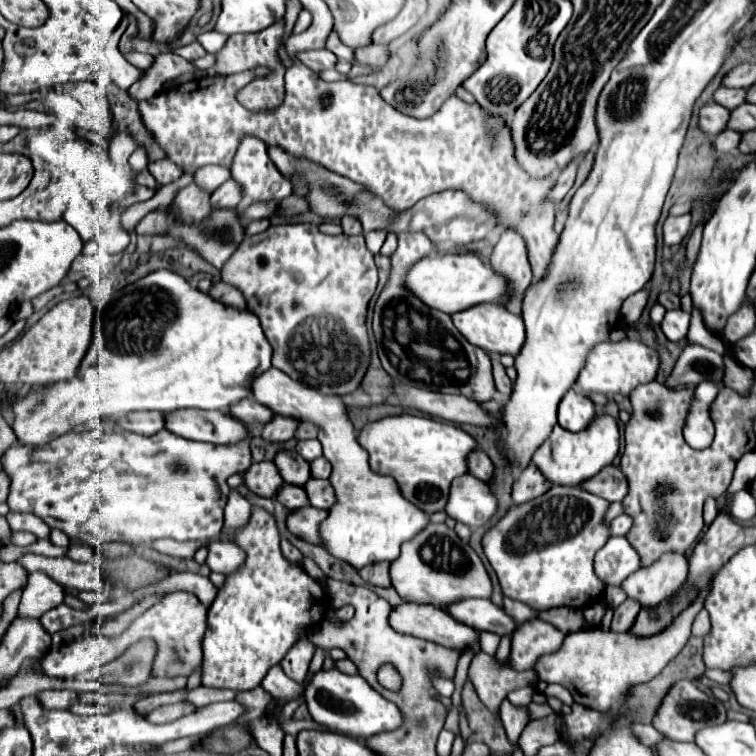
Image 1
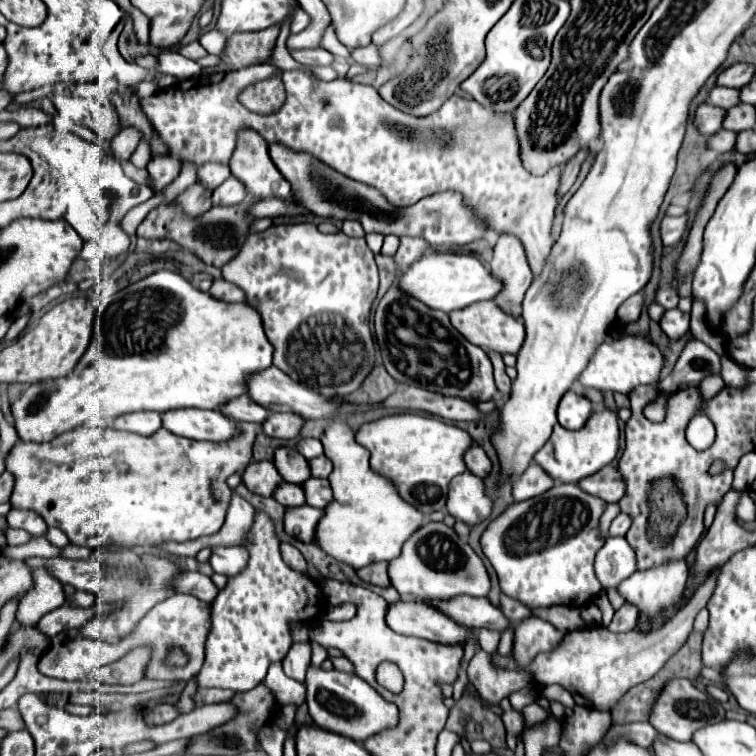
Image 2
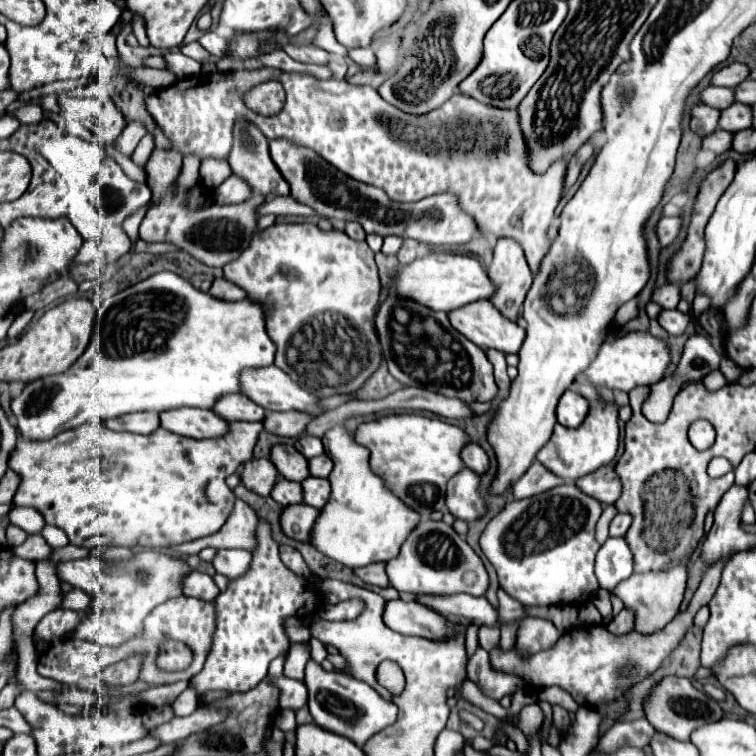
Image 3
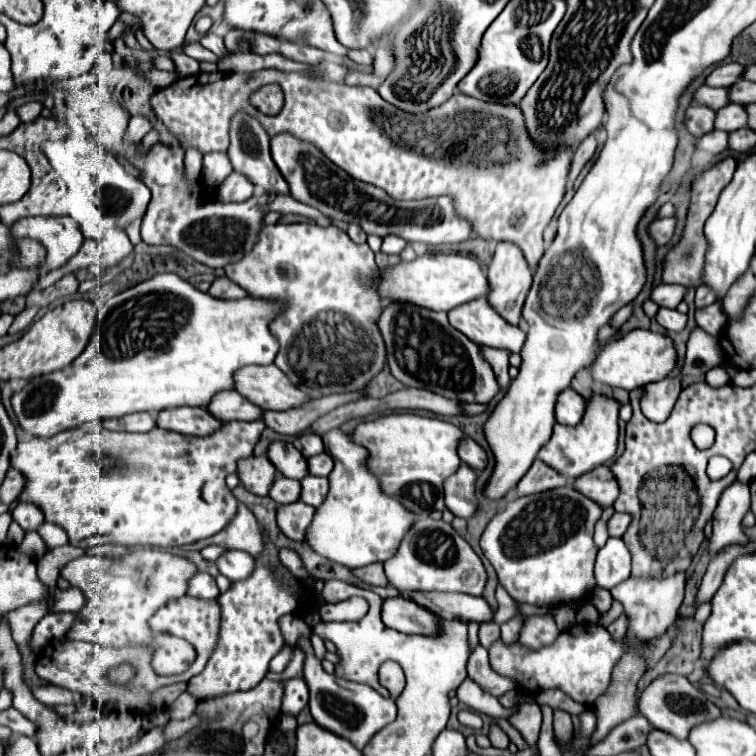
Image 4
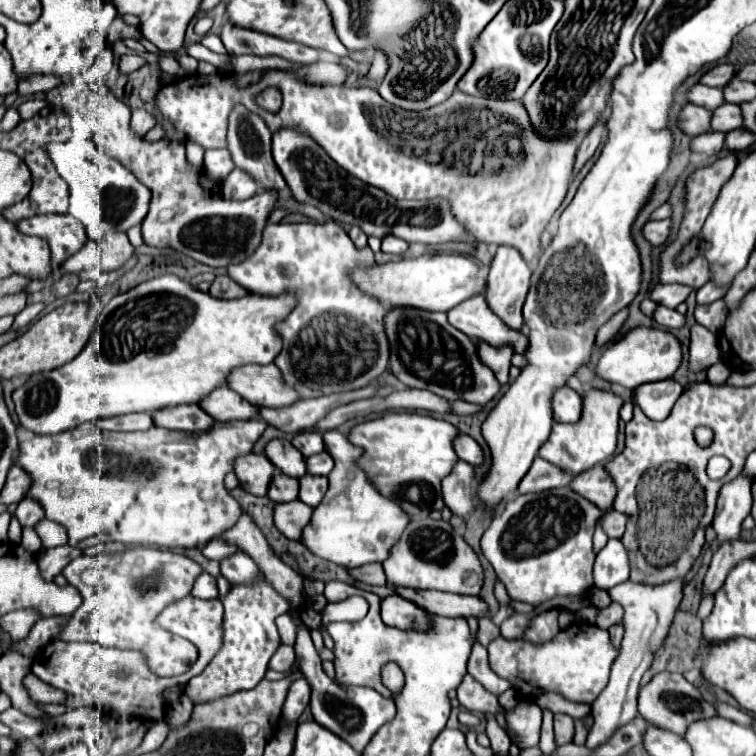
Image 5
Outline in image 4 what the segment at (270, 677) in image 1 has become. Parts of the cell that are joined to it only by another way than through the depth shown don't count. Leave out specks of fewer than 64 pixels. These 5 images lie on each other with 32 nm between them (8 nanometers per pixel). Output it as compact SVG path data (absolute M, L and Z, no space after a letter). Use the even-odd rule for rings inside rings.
M284 646L284 648L276 654L276 658L272 658L270 670L272 670L272 672L284 672L284 668L286 668L288 662L290 662L290 658L292 658L292 648L290 648L290 646ZM292 678L284 680L284 700L282 700L282 712L298 716L300 710L308 704L308 686L304 678Z

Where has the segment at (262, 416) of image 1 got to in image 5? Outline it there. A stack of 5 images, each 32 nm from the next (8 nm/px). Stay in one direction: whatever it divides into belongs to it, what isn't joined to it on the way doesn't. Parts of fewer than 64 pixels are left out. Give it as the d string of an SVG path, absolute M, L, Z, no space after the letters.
M216 388L212 394L204 396L204 404L200 404L218 422L230 420L250 420L258 416L258 408L244 400L240 394L232 392L230 388Z

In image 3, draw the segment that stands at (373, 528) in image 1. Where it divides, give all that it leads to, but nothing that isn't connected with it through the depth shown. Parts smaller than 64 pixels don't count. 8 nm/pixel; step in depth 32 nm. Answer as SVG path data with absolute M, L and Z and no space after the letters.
M334 426L322 436L326 454L334 462L334 470L328 480L332 492L328 504L320 508L320 520L312 528L310 544L324 556L346 564L348 568L362 568L372 562L388 562L400 552L400 546L408 532L420 522L420 514L408 508L400 498L396 498L368 466L370 452L356 444L352 434L344 426Z

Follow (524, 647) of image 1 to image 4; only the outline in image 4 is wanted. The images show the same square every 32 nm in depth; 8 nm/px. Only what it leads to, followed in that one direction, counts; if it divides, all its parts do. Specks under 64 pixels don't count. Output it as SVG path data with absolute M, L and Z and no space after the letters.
M546 614L546 616L530 616L526 618L526 624L520 632L520 642L528 644L530 648L542 648L552 644L552 640L556 640L556 636L560 634L554 616Z

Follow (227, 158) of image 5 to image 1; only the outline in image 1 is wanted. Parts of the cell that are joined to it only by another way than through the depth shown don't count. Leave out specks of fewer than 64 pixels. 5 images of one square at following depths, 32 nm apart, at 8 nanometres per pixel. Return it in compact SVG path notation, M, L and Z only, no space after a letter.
M208 164L208 166L196 170L194 182L196 182L200 188L212 192L212 190L216 190L220 184L224 184L228 178L230 178L230 170L228 170L228 168L216 166L216 164Z

